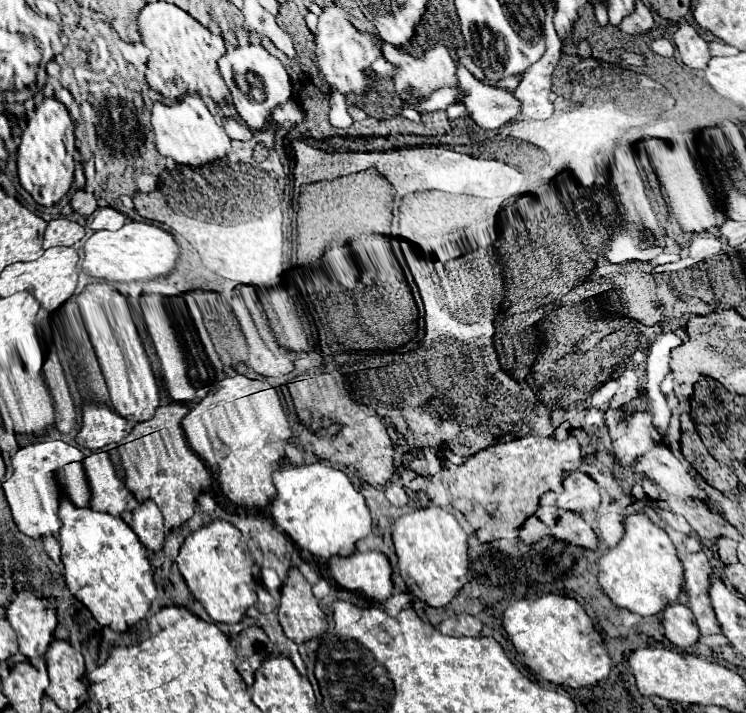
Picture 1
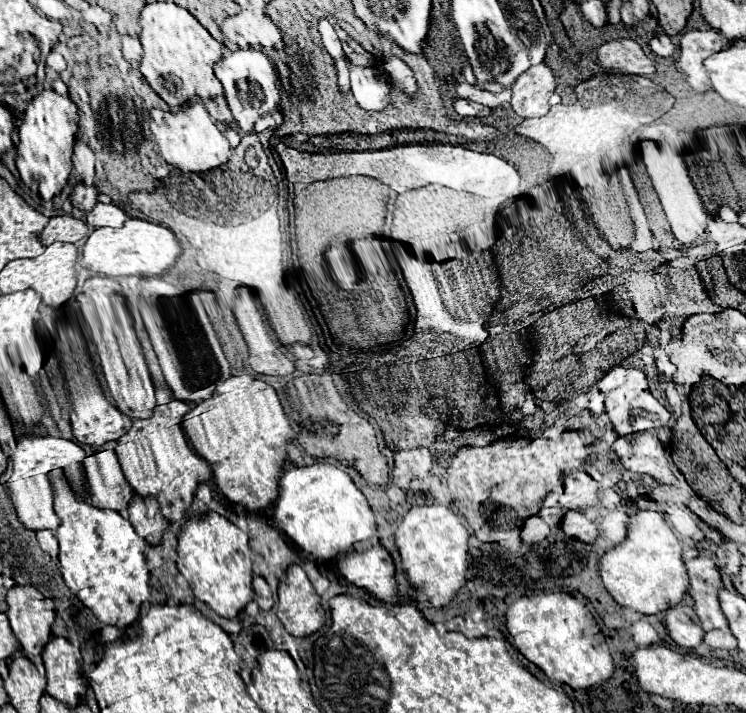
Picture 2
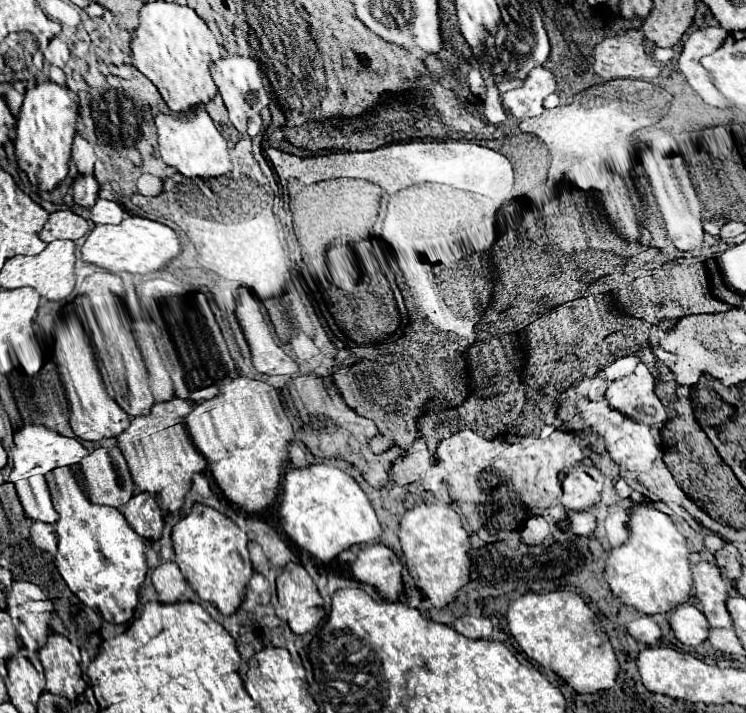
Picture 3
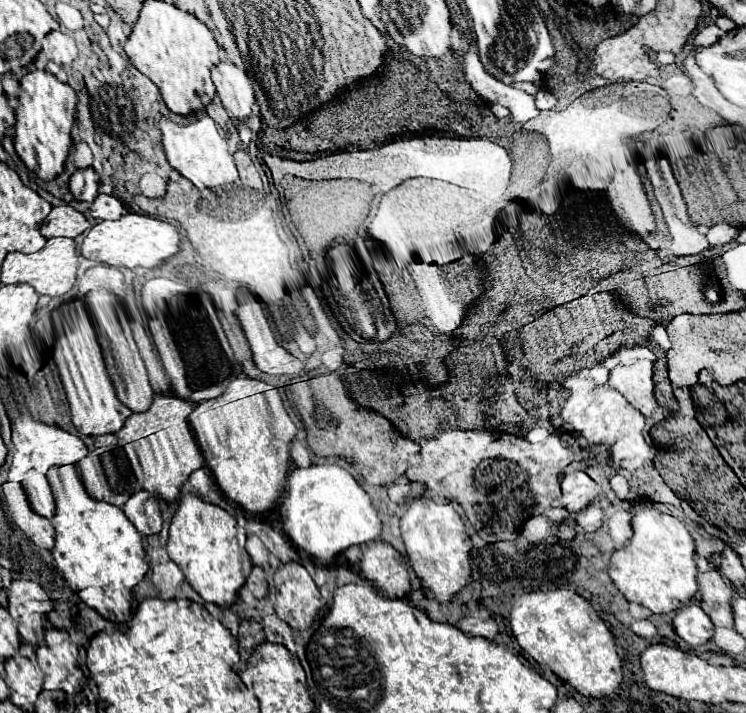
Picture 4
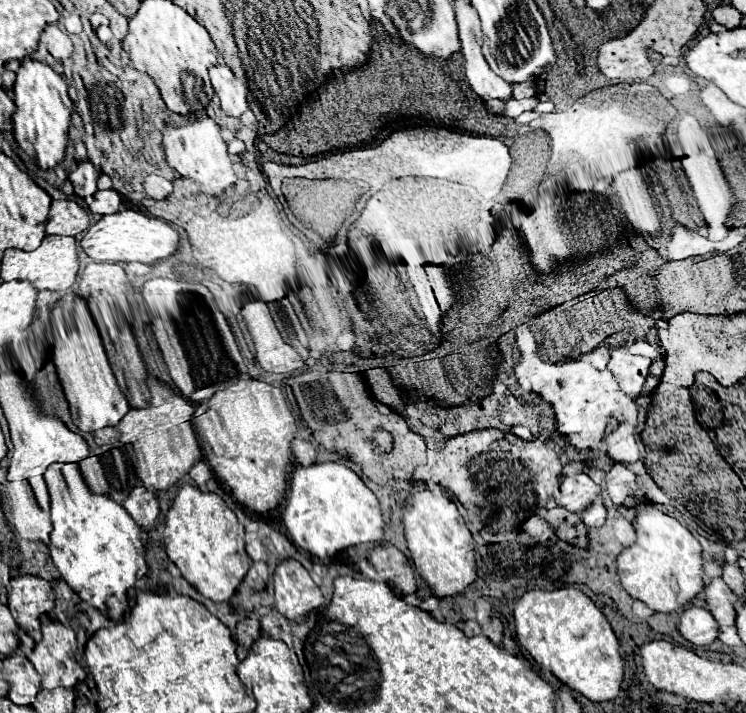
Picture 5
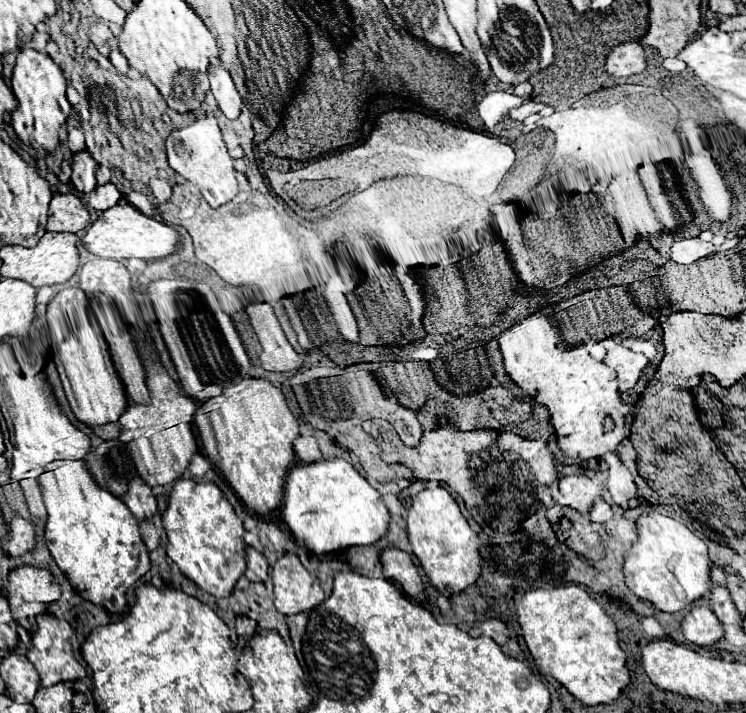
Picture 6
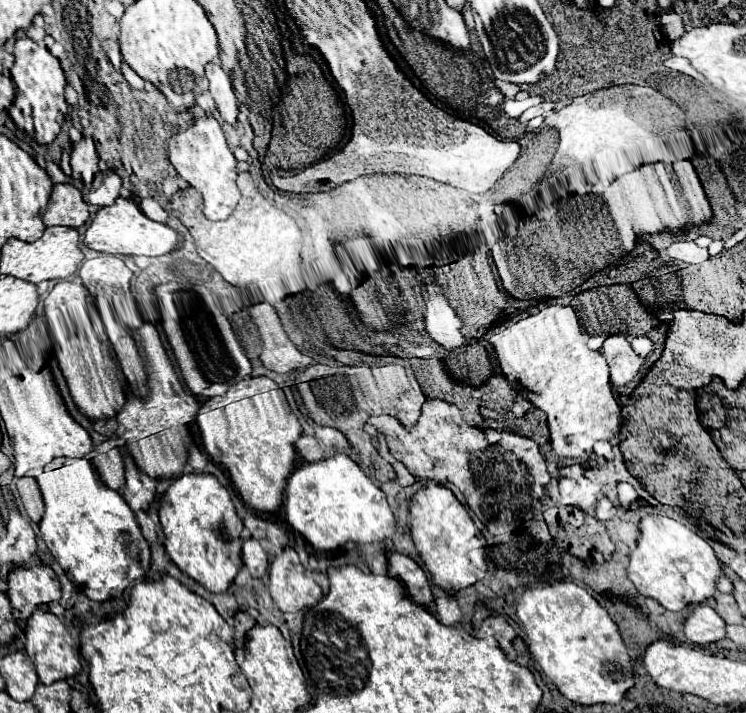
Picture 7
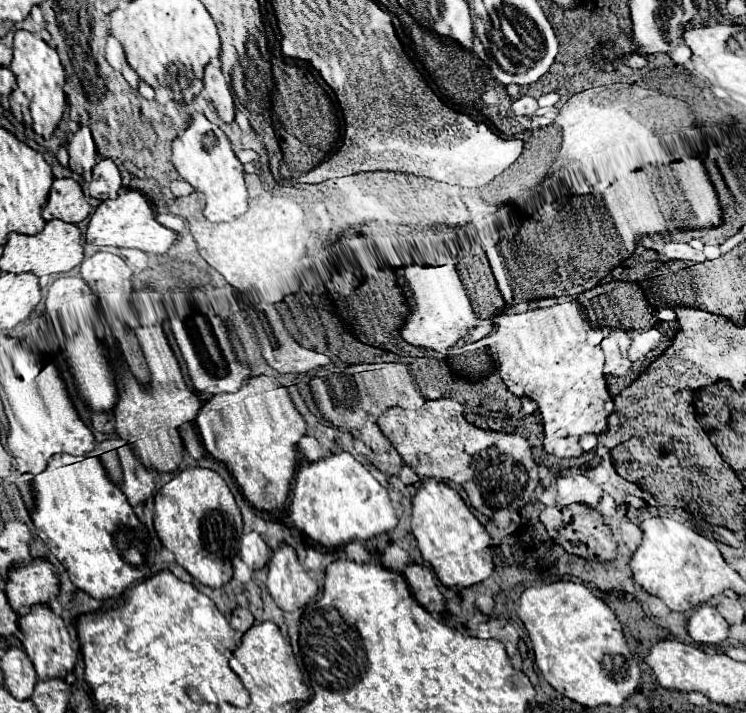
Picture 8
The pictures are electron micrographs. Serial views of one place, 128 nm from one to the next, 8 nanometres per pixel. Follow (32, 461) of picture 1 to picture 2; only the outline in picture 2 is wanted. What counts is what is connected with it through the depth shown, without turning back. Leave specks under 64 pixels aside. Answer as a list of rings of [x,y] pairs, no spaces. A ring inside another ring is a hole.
[[[24,436],[18,440],[18,448],[12,454],[14,472],[12,472],[10,480],[6,482],[6,488],[8,488],[10,500],[16,508],[18,520],[24,524],[24,528],[38,532],[38,530],[56,530],[60,526],[60,518],[56,516],[56,512],[52,508],[52,488],[50,488],[48,472],[54,468],[64,468],[64,474],[66,474],[76,498],[82,500],[84,492],[86,492],[86,480],[84,480],[82,466],[74,464],[74,462],[82,462],[84,458],[86,458],[86,452],[76,442],[64,440],[64,438]]]

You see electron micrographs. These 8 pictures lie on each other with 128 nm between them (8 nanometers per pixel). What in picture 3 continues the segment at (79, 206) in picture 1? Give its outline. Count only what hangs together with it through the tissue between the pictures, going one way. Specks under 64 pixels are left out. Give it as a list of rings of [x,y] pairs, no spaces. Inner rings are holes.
[[[78,176],[72,184],[74,202],[84,208],[92,208],[98,200],[98,182],[94,176]]]

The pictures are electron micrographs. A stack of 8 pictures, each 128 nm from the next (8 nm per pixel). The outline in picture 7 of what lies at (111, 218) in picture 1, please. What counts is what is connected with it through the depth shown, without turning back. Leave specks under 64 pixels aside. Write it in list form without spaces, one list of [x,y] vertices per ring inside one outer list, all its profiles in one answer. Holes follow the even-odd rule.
[[[112,170],[98,174],[94,178],[92,190],[88,194],[88,202],[94,204],[94,206],[100,206],[100,208],[110,206],[120,196],[120,188],[122,188],[122,182]]]

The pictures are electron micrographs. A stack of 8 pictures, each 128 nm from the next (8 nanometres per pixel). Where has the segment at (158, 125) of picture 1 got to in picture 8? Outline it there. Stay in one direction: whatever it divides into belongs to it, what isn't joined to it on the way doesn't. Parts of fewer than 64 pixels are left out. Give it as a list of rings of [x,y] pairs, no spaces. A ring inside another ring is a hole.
[[[194,114],[186,132],[172,142],[172,164],[194,190],[206,196],[204,216],[210,222],[230,222],[246,212],[248,192],[242,162],[234,156],[226,134],[204,114]]]

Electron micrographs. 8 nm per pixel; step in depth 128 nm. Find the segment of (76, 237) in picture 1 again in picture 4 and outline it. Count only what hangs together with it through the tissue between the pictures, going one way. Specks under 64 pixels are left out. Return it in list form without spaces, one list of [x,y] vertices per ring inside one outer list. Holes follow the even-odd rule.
[[[64,204],[64,206],[52,208],[52,212],[46,216],[40,232],[44,238],[54,238],[54,236],[76,238],[90,228],[92,228],[92,224],[78,210]]]

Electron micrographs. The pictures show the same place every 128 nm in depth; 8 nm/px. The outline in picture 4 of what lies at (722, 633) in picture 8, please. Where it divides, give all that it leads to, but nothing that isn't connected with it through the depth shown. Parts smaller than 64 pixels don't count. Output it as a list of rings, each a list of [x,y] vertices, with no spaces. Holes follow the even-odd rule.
[[[696,604],[680,608],[672,620],[672,626],[674,626],[676,634],[692,646],[708,642],[714,634],[714,626],[712,626],[708,614]]]

